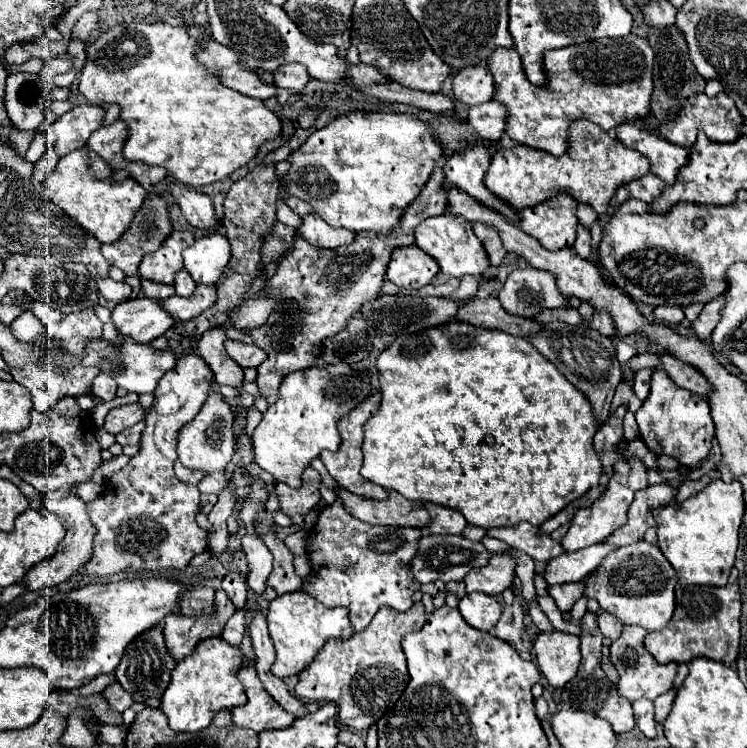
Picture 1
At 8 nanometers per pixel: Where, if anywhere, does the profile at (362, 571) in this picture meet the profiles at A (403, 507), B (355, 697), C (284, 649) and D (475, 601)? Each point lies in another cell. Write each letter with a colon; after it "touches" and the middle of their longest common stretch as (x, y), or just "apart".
A: touches (374, 524)
B: touches (381, 608)
C: touches (331, 607)
D: apart

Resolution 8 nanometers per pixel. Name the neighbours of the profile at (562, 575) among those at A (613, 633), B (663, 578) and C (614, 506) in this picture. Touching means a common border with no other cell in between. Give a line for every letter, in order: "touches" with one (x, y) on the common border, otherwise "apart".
A: apart
B: touches (599, 564)
C: touches (585, 546)

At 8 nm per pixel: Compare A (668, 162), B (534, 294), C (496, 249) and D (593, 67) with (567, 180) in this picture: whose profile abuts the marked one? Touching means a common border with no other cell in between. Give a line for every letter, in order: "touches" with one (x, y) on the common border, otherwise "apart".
A: touches (633, 149)
B: apart
C: apart
D: touches (566, 137)

